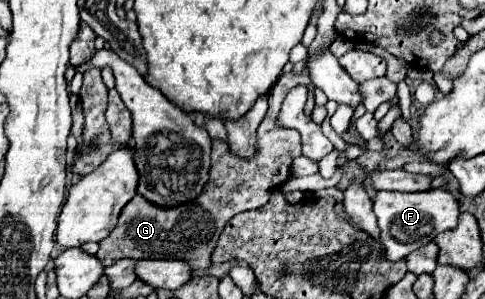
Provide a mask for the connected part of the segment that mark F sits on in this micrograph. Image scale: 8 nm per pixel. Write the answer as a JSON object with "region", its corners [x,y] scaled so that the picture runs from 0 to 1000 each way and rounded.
{"region":[[[885,632],[864,645],[777,639],[769,659],[769,712],[786,766],[786,806],[798,833],[798,866],[827,873],[839,860],[839,846],[893,806],[897,786],[934,766],[946,726],[946,679],[918,632]]]}

